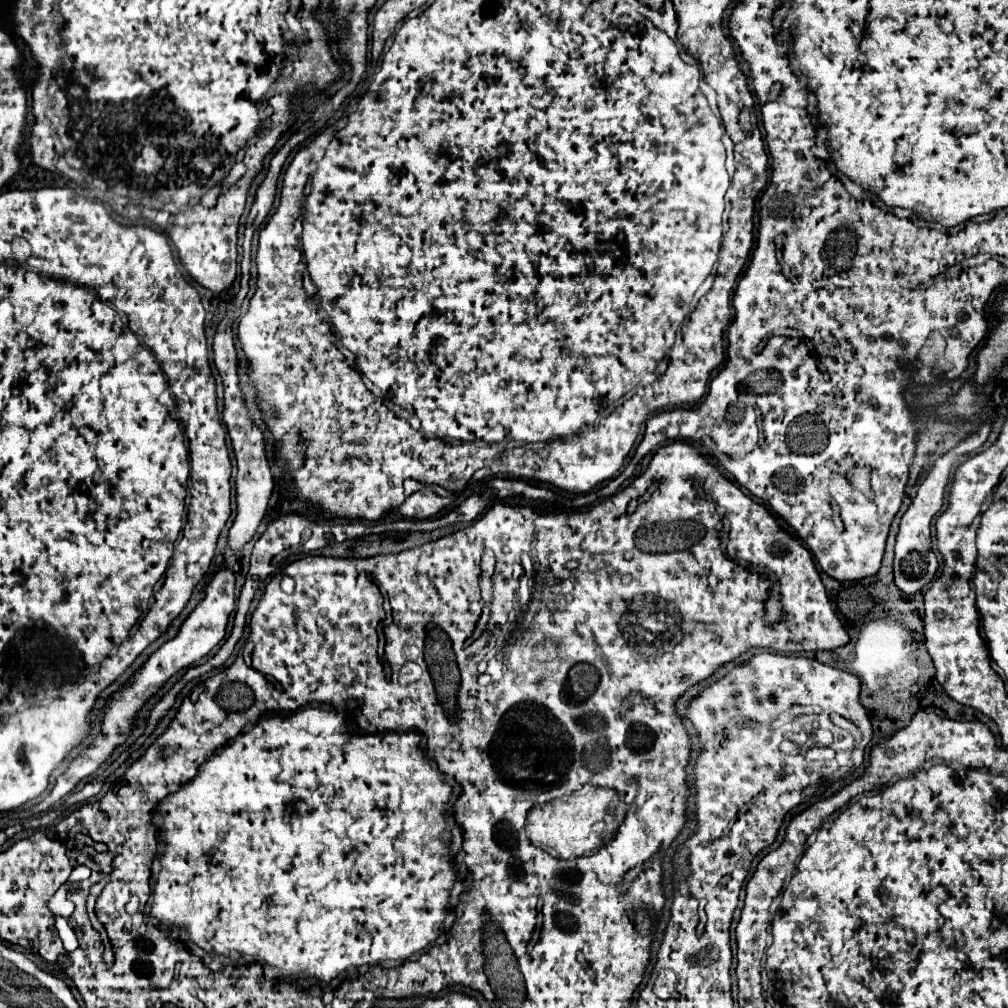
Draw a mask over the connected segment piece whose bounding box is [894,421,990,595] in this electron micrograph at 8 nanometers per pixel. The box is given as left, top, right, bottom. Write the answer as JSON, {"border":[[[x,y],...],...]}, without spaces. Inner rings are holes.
{"border":[[[984,421],[970,437],[966,437],[962,443],[958,443],[954,449],[960,449],[960,455],[954,451],[948,451],[946,455],[942,455],[936,465],[932,467],[932,471],[926,475],[926,479],[922,481],[922,485],[918,487],[916,497],[912,499],[908,511],[904,513],[902,521],[900,521],[900,531],[896,537],[896,557],[894,557],[894,581],[898,585],[898,589],[906,595],[916,595],[918,591],[922,591],[922,587],[926,587],[938,569],[938,559],[932,551],[932,539],[930,539],[930,521],[932,517],[942,509],[944,503],[944,489],[952,471],[952,465],[956,465],[966,453],[976,451],[988,437],[990,433],[990,423]]]}

